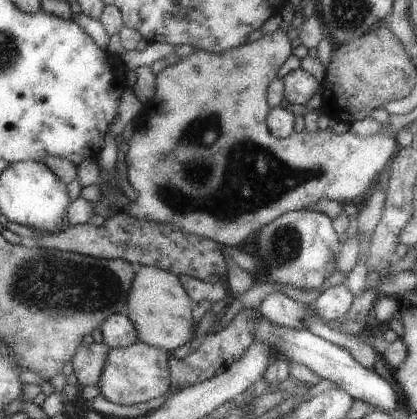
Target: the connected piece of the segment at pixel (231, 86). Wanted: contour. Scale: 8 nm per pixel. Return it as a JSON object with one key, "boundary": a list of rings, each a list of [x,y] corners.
{"boundary":[[[283,25],[275,32],[264,34],[256,42],[248,41],[242,46],[226,50],[224,54],[195,51],[193,54],[181,58],[174,66],[164,67],[164,70],[158,75],[156,96],[147,105],[150,108],[150,122],[147,121],[142,130],[138,128],[138,134],[131,139],[130,148],[126,152],[128,181],[136,193],[127,209],[130,216],[140,220],[152,220],[158,224],[178,226],[178,230],[182,228],[182,230],[186,230],[186,234],[198,234],[198,236],[213,239],[228,247],[238,247],[252,232],[258,231],[285,213],[304,209],[306,206],[314,205],[323,199],[345,203],[355,202],[365,196],[373,185],[377,184],[382,170],[392,161],[400,149],[395,138],[386,138],[380,134],[370,136],[370,138],[362,138],[362,136],[352,134],[350,130],[344,134],[335,134],[330,127],[326,130],[319,129],[318,132],[308,132],[303,129],[301,132],[292,132],[286,138],[275,138],[270,134],[265,119],[269,109],[267,91],[270,84],[277,79],[280,66],[292,55],[291,41],[293,36],[292,28],[289,25]]]}

